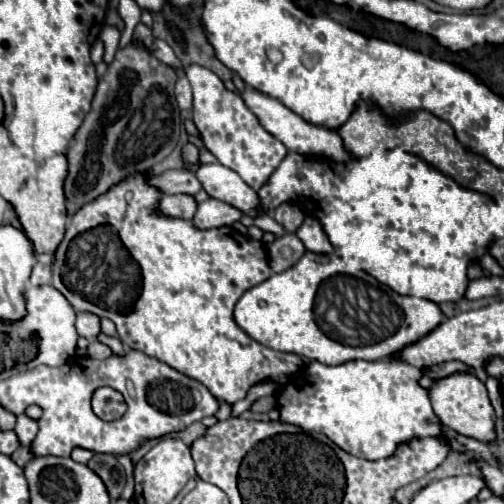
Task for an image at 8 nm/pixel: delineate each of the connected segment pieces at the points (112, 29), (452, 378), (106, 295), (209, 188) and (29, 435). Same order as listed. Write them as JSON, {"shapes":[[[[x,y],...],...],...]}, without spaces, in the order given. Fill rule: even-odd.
{"shapes":[[[[104,26],[100,32],[100,40],[104,42],[104,62],[110,64],[114,60],[118,40],[120,40],[120,30],[116,26]]],[[[454,372],[450,376],[434,380],[432,386],[428,388],[428,396],[430,396],[432,408],[434,408],[434,412],[442,424],[450,426],[452,430],[456,430],[460,434],[482,440],[482,442],[494,442],[496,440],[494,410],[492,410],[492,404],[488,400],[486,386],[472,372]]],[[[136,172],[136,176],[128,176],[128,180],[124,180],[124,184],[116,184],[116,188],[110,188],[108,192],[104,192],[104,196],[98,196],[96,200],[84,204],[84,208],[80,208],[72,218],[70,218],[70,226],[66,228],[66,236],[62,240],[62,244],[58,246],[58,252],[54,256],[54,264],[52,264],[52,280],[54,280],[54,288],[58,292],[62,292],[66,296],[66,300],[80,312],[92,312],[98,314],[100,318],[108,318],[116,324],[118,330],[118,338],[122,340],[122,344],[126,344],[132,350],[140,350],[152,358],[158,358],[160,362],[176,368],[178,372],[202,382],[218,400],[224,400],[228,404],[234,404],[236,400],[244,398],[248,388],[260,380],[276,380],[280,384],[284,384],[290,374],[294,374],[298,368],[304,366],[304,360],[296,354],[280,354],[272,348],[262,346],[260,342],[256,342],[254,338],[250,338],[234,320],[232,310],[234,304],[238,302],[238,298],[250,290],[252,286],[264,282],[270,278],[270,268],[268,268],[268,254],[266,254],[266,246],[258,240],[252,240],[248,236],[242,236],[238,230],[234,230],[232,226],[220,226],[220,228],[210,228],[210,230],[200,230],[192,224],[192,220],[176,220],[170,216],[160,216],[160,212],[156,212],[156,204],[160,204],[160,192],[156,192],[156,188],[148,188],[148,174],[146,172]]],[[[200,164],[196,178],[210,198],[232,204],[250,216],[260,214],[260,200],[256,190],[250,188],[234,170],[222,164]]],[[[20,414],[14,432],[18,434],[20,444],[22,444],[22,446],[28,446],[28,444],[36,438],[36,432],[38,432],[38,420],[30,418],[28,414]]]]}

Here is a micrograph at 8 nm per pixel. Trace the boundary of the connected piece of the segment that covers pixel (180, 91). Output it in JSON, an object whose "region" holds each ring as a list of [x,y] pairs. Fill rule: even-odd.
{"region":[[[186,76],[178,78],[178,82],[176,82],[176,100],[182,110],[192,108],[192,88],[190,88],[190,82]]]}

